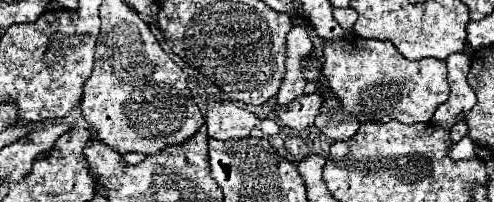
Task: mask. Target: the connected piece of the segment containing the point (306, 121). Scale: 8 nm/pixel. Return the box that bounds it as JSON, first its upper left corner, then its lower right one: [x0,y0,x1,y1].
[272,94,322,130]

